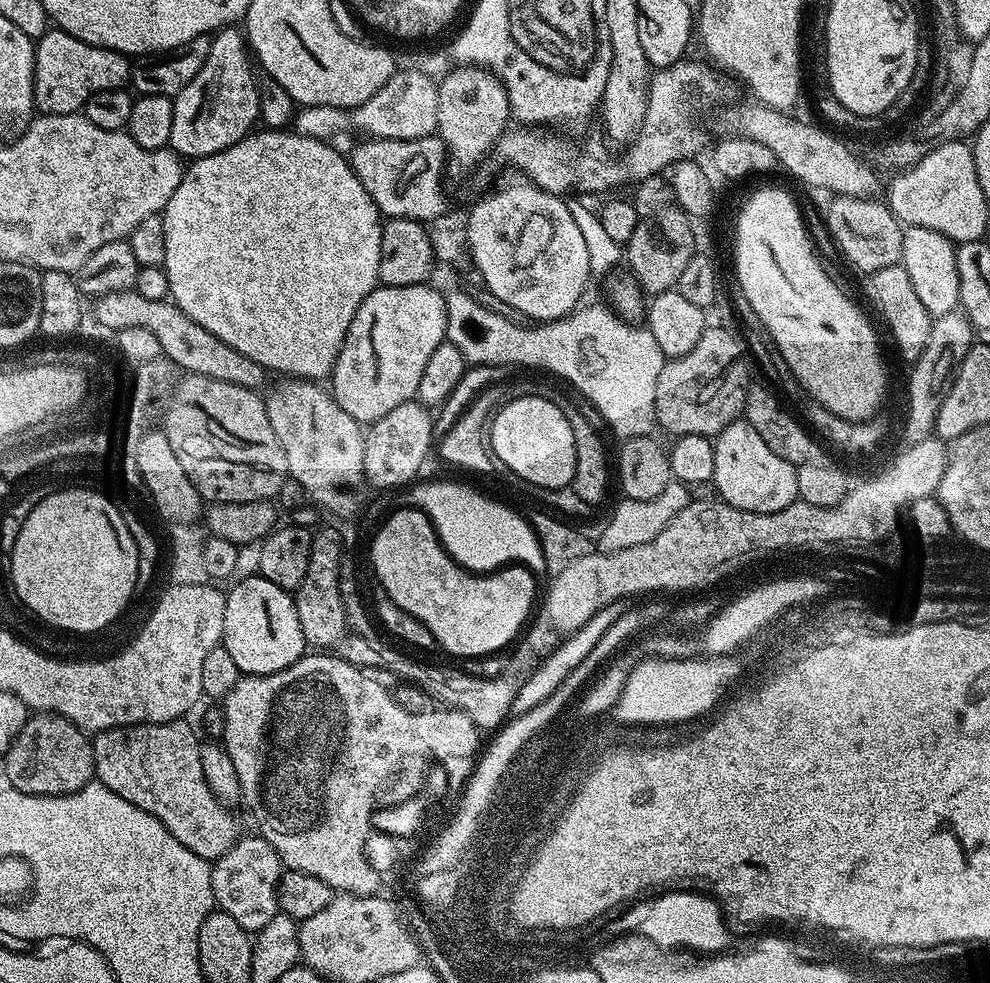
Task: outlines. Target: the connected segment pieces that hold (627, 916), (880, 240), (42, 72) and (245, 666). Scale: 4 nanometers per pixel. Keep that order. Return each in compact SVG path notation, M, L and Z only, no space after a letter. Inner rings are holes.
M665 891L653 900L641 899L627 912L621 911L620 924L612 924L612 932L620 928L644 928L648 936L664 940L665 949L691 950L696 954L720 954L725 951L730 931L724 913L713 897L699 891Z
M832 196L829 201L828 232L836 239L845 262L854 271L867 274L900 263L904 228L887 203L859 200L853 196Z
M57 28L37 39L34 55L33 101L41 115L73 115L94 93L123 87L131 75L131 63L123 53L88 45Z
M259 574L238 581L232 589L229 587L226 592L222 645L241 673L265 676L278 670L286 670L306 652L293 597Z

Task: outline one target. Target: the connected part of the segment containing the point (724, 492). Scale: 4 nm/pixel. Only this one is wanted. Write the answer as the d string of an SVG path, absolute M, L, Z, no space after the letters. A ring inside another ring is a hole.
M735 420L715 437L711 483L716 484L715 495L723 503L743 512L777 512L798 498L799 480L797 465L786 462L785 457L778 458L778 454L774 454L774 450L762 439L762 434L758 434L747 420Z

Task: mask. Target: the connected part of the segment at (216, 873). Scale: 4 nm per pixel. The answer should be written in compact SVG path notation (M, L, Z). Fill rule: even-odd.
M259 834L241 835L226 854L213 861L211 889L214 890L216 905L230 914L238 926L242 926L242 930L257 934L278 913L280 903L276 891L281 875L280 856L274 846L270 846L270 842L266 842Z

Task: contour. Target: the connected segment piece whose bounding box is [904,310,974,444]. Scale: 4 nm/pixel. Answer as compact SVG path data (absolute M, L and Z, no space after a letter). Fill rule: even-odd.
M963 311L947 312L933 319L930 326L930 338L926 338L926 350L911 365L912 373L908 376L908 417L904 420L904 436L908 444L917 444L929 439L935 433L938 410L944 401L944 393L948 391L956 374L956 369L964 361L964 355L972 349L974 333L967 316Z

